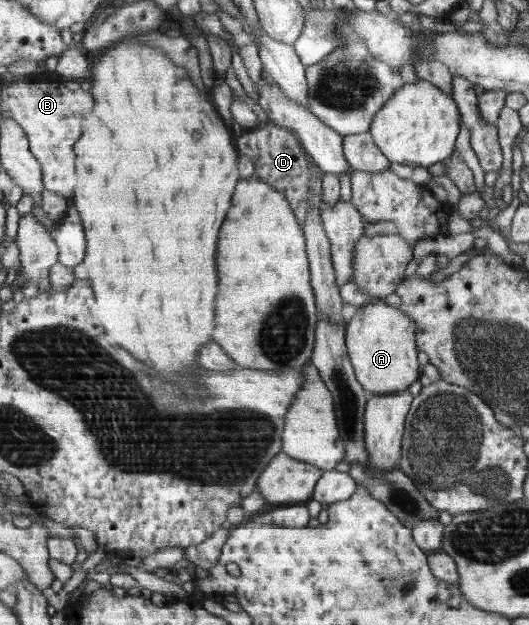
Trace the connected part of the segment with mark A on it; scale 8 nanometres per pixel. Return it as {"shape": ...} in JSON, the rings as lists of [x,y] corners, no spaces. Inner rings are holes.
{"shape":[[[384,299],[357,307],[345,330],[351,362],[368,396],[408,390],[415,381],[421,379],[417,321],[400,307],[391,307]]]}

